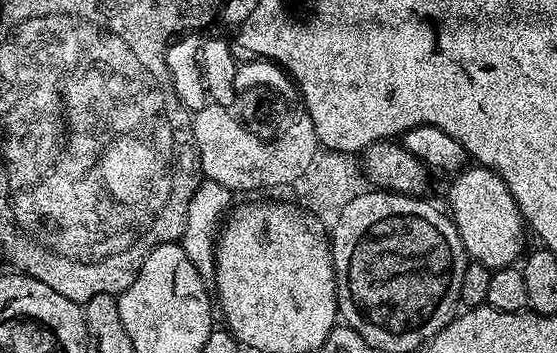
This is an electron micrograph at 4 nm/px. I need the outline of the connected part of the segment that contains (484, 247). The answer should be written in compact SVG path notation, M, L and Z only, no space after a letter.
M466 167L453 179L449 185L447 209L463 239L466 254L491 271L510 268L516 262L513 260L526 252L527 226L507 183L503 183L495 170L480 167Z

